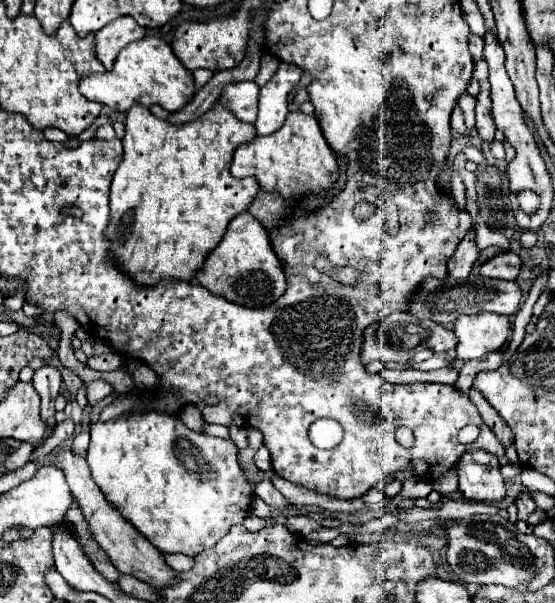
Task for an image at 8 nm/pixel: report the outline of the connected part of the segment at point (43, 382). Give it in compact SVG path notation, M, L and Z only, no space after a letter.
M49 365L35 371L33 387L41 397L41 419L47 427L55 427L55 399L61 391L61 373L59 369L53 369Z

